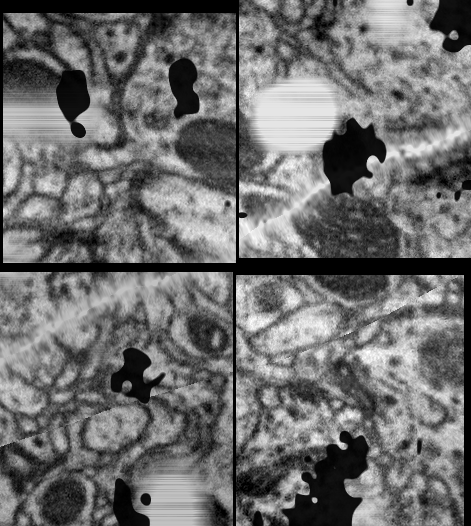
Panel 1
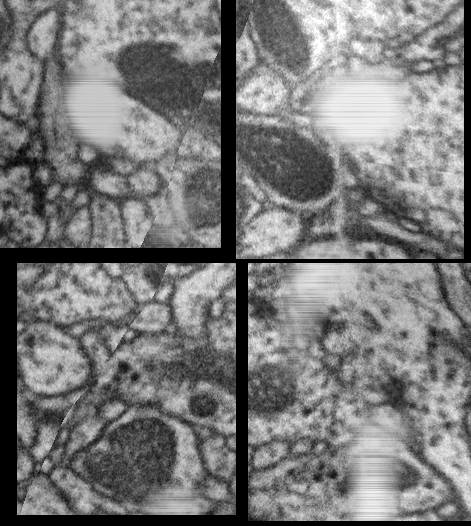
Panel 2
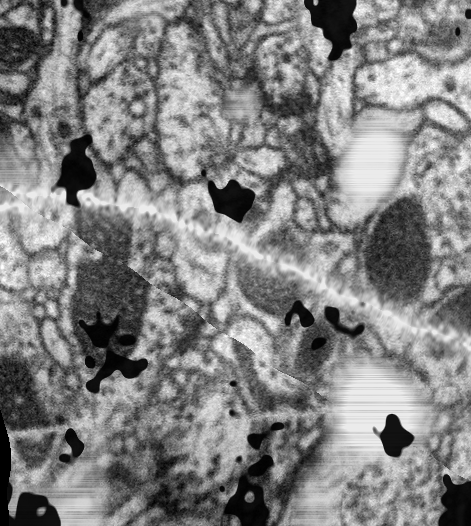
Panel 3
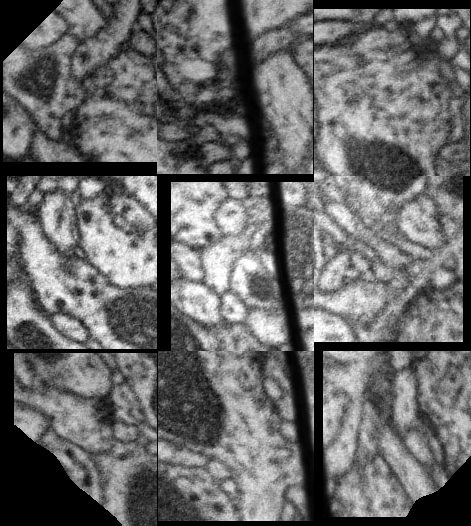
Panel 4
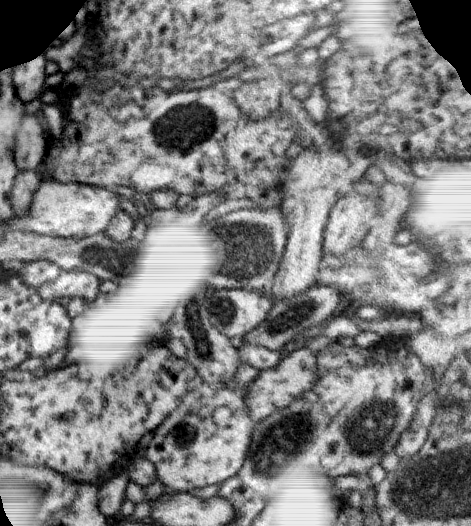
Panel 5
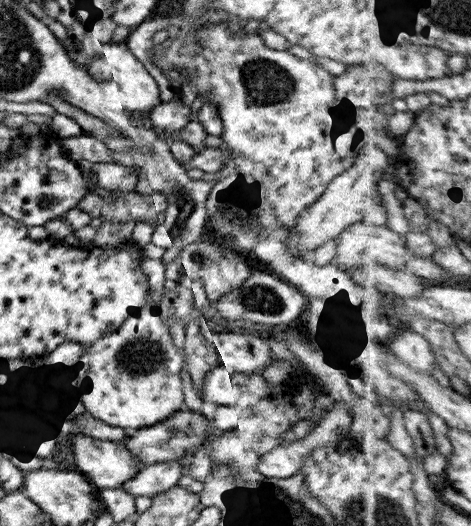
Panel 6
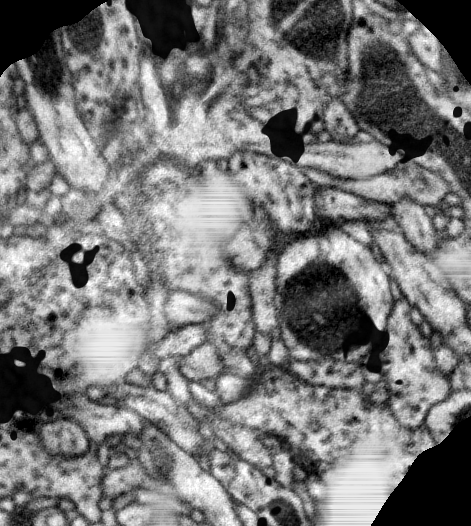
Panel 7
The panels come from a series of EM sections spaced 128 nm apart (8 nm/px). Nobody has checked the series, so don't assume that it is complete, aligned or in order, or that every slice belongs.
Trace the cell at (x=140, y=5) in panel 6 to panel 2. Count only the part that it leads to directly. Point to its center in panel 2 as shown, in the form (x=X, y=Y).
(x=41, y=39)

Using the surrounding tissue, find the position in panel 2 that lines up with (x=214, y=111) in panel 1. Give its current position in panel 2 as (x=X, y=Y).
(x=148, y=30)

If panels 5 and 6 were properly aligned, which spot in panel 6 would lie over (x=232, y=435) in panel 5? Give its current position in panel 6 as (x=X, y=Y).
(x=148, y=395)

